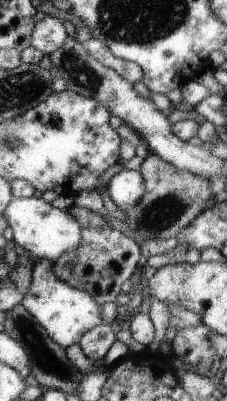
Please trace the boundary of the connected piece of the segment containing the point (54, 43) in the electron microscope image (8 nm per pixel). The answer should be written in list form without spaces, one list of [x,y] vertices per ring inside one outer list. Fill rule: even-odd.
[[[46,16],[34,25],[31,46],[43,55],[51,55],[65,43],[67,36],[65,25],[59,18]]]

